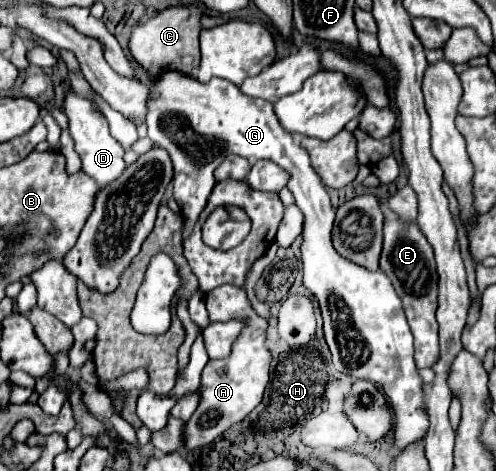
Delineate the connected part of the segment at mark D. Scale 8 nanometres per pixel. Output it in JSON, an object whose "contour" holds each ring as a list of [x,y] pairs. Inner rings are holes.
{"contour":[[[70,91],[66,95],[66,103],[64,103],[64,113],[70,119],[70,135],[76,141],[76,151],[82,157],[82,171],[86,175],[90,175],[100,189],[104,189],[108,183],[112,183],[114,179],[118,179],[124,169],[124,147],[110,135],[106,117],[98,113],[98,109],[94,107],[92,101],[88,99],[78,99],[74,91]]]}

